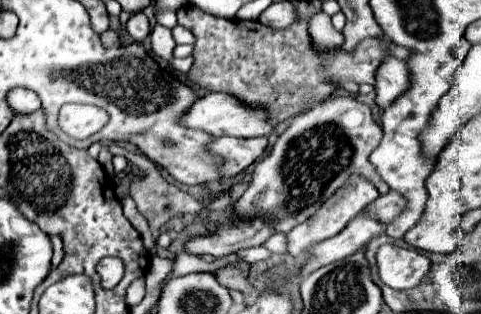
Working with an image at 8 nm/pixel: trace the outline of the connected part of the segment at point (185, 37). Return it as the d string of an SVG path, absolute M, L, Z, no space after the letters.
M177 25L171 31L176 44L195 43L195 37L192 35L192 33L180 25Z

